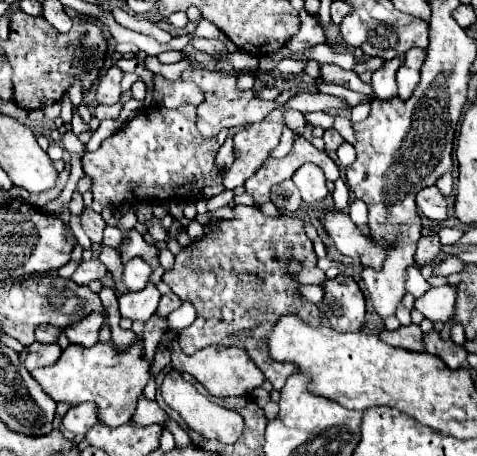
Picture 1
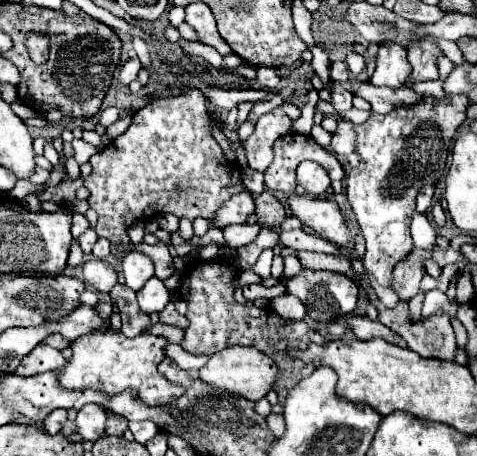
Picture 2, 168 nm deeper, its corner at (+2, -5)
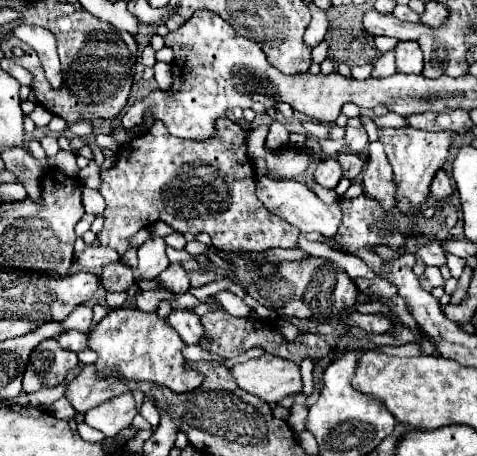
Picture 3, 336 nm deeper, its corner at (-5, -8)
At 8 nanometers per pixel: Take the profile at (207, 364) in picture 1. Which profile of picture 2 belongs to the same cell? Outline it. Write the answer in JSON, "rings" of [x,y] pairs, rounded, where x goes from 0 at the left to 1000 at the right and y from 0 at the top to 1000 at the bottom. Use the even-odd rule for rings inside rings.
{"rings":[[[478,761],[461,774],[440,779],[436,796],[419,809],[419,836],[449,853],[470,853],[478,862],[499,862],[512,875],[541,879],[570,853],[579,818],[579,796],[562,779],[537,770],[532,761]]]}

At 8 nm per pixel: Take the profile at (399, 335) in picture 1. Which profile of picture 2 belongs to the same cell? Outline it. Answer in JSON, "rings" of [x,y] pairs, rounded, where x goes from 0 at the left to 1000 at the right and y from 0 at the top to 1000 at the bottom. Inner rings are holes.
{"rings":[[[734,695],[730,708],[734,708],[734,717],[738,717],[738,726],[742,726],[742,735],[751,743],[771,748],[771,743],[797,739],[797,743],[822,752],[822,757],[851,761],[851,748],[834,730],[826,730],[822,721],[813,721],[809,713],[801,713],[797,704],[776,704],[771,695]]]}

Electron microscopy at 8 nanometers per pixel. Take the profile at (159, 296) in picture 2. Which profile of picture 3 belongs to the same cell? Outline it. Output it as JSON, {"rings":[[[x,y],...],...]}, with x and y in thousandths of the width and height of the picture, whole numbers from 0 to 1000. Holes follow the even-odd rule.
{"rings":[[[358,579],[333,610],[363,645],[388,645],[396,636],[396,605],[379,579]]]}

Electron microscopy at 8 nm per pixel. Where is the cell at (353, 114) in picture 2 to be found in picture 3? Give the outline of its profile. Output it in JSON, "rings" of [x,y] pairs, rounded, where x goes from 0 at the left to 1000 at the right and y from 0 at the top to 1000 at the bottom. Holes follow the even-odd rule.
{"rings":[[[811,246],[807,254],[782,259],[782,263],[795,281],[849,281],[853,276],[853,263],[845,263],[841,254],[828,254],[824,246]]]}

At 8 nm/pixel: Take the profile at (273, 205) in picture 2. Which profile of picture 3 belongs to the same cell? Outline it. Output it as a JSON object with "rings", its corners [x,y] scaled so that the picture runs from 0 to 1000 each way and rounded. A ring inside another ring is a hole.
{"rings":[[[472,259],[455,268],[447,303],[409,311],[375,307],[338,268],[325,268],[300,298],[258,316],[241,368],[212,377],[216,404],[208,421],[224,456],[208,531],[258,557],[270,548],[266,526],[275,518],[338,482],[379,513],[434,509],[447,539],[472,553],[618,544],[631,509],[560,465],[535,430],[535,373],[518,342],[522,285]]]}

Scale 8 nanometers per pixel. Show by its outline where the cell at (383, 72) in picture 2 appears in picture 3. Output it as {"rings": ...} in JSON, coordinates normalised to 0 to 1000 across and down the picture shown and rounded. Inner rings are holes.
{"rings":[[[870,88],[836,92],[828,101],[832,118],[832,158],[845,162],[883,162],[887,154],[887,114]]]}

